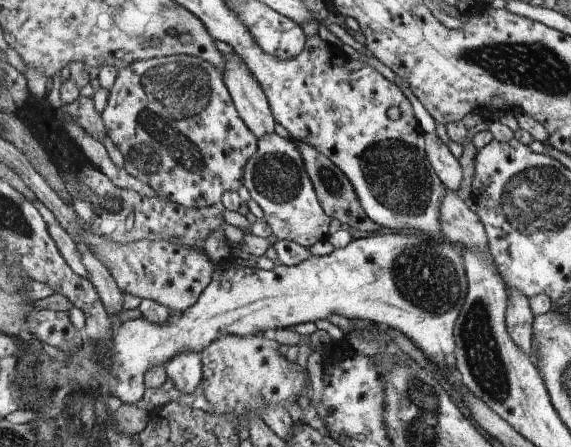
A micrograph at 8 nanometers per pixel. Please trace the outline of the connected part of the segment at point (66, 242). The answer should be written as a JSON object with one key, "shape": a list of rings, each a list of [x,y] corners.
{"shape":[[[32,200],[31,203],[40,210],[42,218],[46,220],[48,224],[48,232],[52,240],[56,242],[56,248],[60,251],[62,258],[71,266],[71,269],[78,275],[87,278],[86,267],[81,263],[81,254],[76,248],[75,242],[72,240],[71,236],[60,226],[58,219],[54,218],[54,213],[48,210],[42,202],[37,200]]]}

